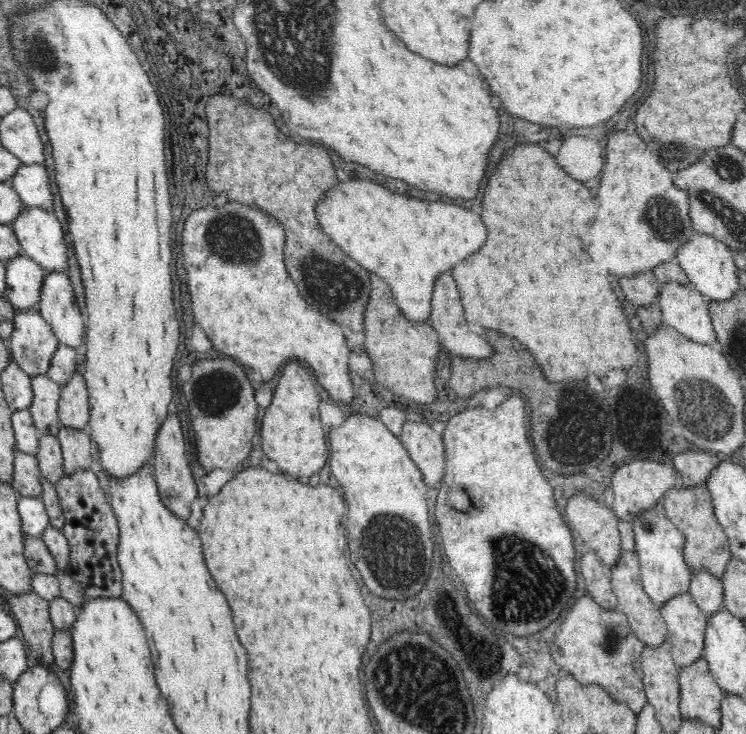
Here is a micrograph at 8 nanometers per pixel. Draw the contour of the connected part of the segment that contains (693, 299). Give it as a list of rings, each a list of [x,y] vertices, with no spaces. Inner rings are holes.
[[[677,282],[660,285],[658,300],[663,324],[694,342],[718,347],[708,301],[692,285],[681,286]]]

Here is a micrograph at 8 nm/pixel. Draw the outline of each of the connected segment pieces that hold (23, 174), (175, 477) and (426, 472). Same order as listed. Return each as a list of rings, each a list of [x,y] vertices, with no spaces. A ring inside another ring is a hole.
[[[20,165],[10,180],[24,205],[53,211],[52,192],[45,165]]]
[[[178,414],[168,415],[155,434],[155,456],[152,460],[154,478],[158,485],[158,493],[165,506],[176,515],[176,518],[186,521],[190,516],[190,508],[197,496],[196,482],[186,459],[186,440],[184,430],[180,425]]]
[[[406,421],[399,439],[420,469],[423,481],[431,490],[435,490],[446,468],[443,436],[436,433],[428,423]]]

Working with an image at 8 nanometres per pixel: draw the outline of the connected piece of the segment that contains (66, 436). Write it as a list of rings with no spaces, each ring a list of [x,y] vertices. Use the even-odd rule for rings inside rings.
[[[60,426],[57,439],[63,452],[64,472],[73,473],[76,469],[95,467],[93,442],[83,430]]]

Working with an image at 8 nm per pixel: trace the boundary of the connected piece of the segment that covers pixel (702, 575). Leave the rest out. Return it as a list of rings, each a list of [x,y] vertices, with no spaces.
[[[706,568],[692,571],[689,593],[696,601],[699,609],[708,617],[720,611],[723,606],[723,582]]]

